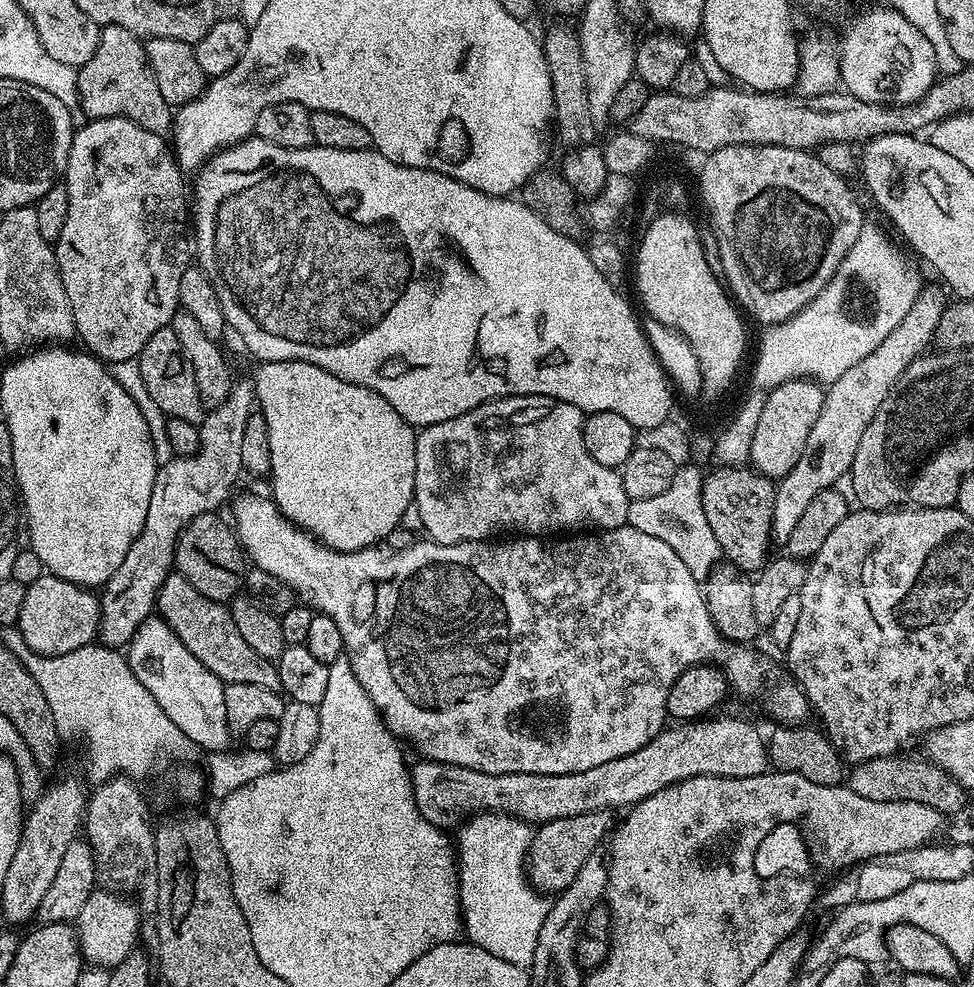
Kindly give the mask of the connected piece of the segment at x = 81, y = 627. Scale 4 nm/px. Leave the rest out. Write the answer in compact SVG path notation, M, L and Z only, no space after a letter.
M46 572L24 590L19 622L23 641L39 656L60 657L95 641L100 626L100 599L91 590Z

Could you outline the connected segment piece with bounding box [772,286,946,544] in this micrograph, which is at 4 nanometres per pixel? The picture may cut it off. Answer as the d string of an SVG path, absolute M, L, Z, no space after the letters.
M921 287L914 306L910 306L906 318L902 318L902 322L898 322L898 326L890 330L886 342L882 342L878 350L866 354L862 362L850 366L850 370L846 370L842 378L827 385L824 405L818 414L818 422L814 422L814 430L810 430L810 438L806 438L802 458L798 458L798 462L794 462L794 470L779 477L776 484L772 535L777 543L788 542L790 534L802 519L806 506L810 506L810 502L814 502L814 498L818 498L822 490L836 488L851 473L858 446L882 402L902 378L910 362L914 362L928 348L927 344L933 343L938 318L942 318L946 307L946 292L943 287L940 288Z

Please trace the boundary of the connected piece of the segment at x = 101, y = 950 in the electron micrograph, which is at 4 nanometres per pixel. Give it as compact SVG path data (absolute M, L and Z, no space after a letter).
M97 890L86 898L82 914L74 921L76 941L80 944L80 955L89 965L111 969L122 962L137 947L141 935L141 909L131 899L112 890Z

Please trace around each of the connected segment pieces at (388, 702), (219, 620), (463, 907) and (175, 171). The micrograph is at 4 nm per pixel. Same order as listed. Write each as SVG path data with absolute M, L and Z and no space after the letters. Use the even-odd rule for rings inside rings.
M236 496L230 504L230 520L247 559L255 567L266 570L266 574L282 578L282 582L286 582L286 586L290 586L313 613L321 612L334 618L342 634L344 656L350 662L358 682L362 682L362 690L366 690L390 730L401 741L409 740L425 760L466 766L486 774L570 774L594 770L594 766L602 766L602 762L614 762L614 758L634 754L634 750L646 746L664 731L669 719L666 698L670 698L670 686L674 686L676 679L691 664L711 662L717 668L724 669L731 691L741 692L744 696L756 696L772 684L775 662L755 652L755 647L736 644L721 637L710 618L701 581L696 580L694 574L686 570L686 562L682 562L682 558L678 558L678 554L674 554L662 538L654 538L654 534L642 534L642 530L625 526L612 528L608 532L597 531L592 535L576 534L573 540L558 541L556 548L544 541L547 539L528 534L523 538L505 539L508 540L505 544L496 545L478 540L439 544L436 540L424 538L421 544L408 544L397 552L387 552L384 546L339 552L321 544L315 536L292 523L280 513L275 500L264 496ZM387 580L396 580L396 604L376 604L376 595Z
M179 574L168 575L165 581L162 582L162 586L156 596L155 611L160 619L168 623L170 630L174 630L174 634L178 634L182 646L186 646L190 650L190 654L194 654L194 658L198 658L198 662L202 662L202 666L206 666L206 670L210 670L225 684L250 682L254 686L266 686L266 690L280 692L280 679L278 678L278 670L275 663L262 658L262 654L257 654L242 639L242 634L238 634L238 626L234 626L234 618L231 611L221 601L206 598L203 591L196 587L197 585L189 580L187 576Z
M482 812L463 821L463 823L459 825L458 831L460 831L460 837L454 840L454 851L458 857L458 879L460 882L460 910L462 913L463 935L467 937L471 943L477 944L482 950L494 954L496 958L502 958L514 966L527 969L534 958L535 944L538 942L539 930L542 929L542 922L546 919L546 914L550 905L549 897L545 895L545 893L539 892L539 890L530 883L526 871L528 847L532 845L532 837L534 835L533 825L529 824L526 820L518 820L515 816L509 816L498 812Z
M125 117L89 119L85 123L75 129L73 145L70 146L69 162L62 177L62 186L68 191L70 198L70 210L66 210L66 223L62 225L62 234L55 240L54 247L62 286L66 286L66 298L70 298L70 310L74 314L74 326L79 343L84 343L81 345L87 351L111 366L118 362L137 359L141 350L146 346L146 342L150 342L150 338L154 338L154 334L158 334L158 330L169 327L172 323L174 314L178 310L175 308L174 302L180 302L180 300L172 300L172 294L178 294L178 282L182 282L182 278L178 278L178 276L186 274L186 270L190 266L190 200L189 197L188 200L184 197L185 173L176 163L176 157L170 151L169 141L163 135L143 129L142 126L128 121ZM154 282L162 284L160 296L166 298L166 294L168 294L168 298L170 298L170 302L166 302L168 308L158 310L154 306L156 298L152 292L148 292L148 288L154 288Z

